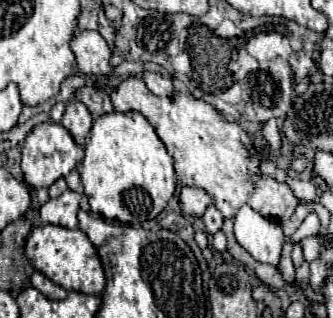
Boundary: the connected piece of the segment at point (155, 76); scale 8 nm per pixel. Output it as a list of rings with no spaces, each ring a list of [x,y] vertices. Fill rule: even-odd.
[[[149,71],[145,75],[145,83],[149,87],[149,91],[153,95],[159,95],[159,97],[171,97],[175,93],[175,87],[173,87],[173,81],[169,75],[165,73],[157,73],[157,71]]]

